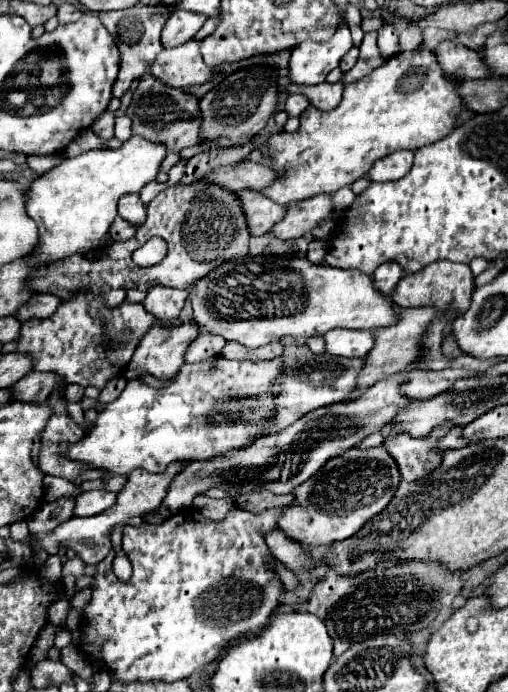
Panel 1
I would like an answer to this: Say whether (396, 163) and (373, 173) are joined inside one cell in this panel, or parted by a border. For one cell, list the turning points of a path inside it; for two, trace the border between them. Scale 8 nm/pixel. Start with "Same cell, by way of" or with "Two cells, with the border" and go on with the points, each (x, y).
Same cell, by way of (402, 168)

